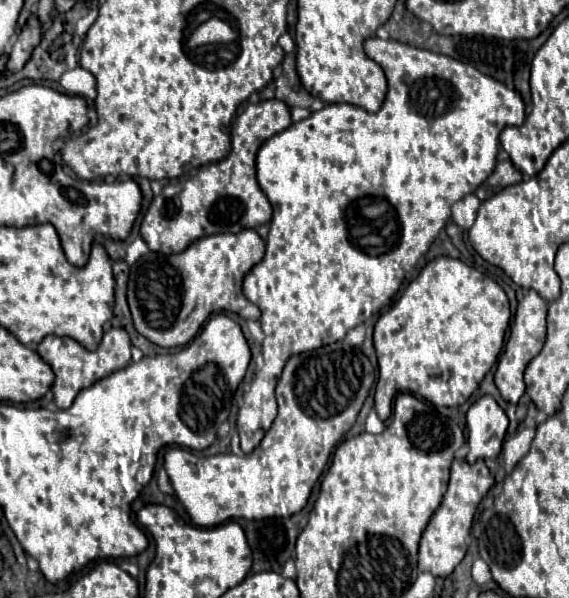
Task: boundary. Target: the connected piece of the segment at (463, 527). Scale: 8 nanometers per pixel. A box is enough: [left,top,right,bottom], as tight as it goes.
[419,460,493,578]

